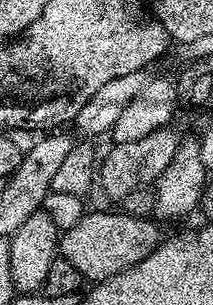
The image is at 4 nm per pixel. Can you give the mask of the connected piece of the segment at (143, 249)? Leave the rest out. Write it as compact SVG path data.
M108 210L86 212L79 224L75 224L75 228L60 235L59 254L60 257L71 260L75 268L79 268L82 279L89 281L90 278L90 283L96 284L137 266L139 260L151 256L153 249L163 241L160 228L162 229L152 217L136 218L124 212Z

